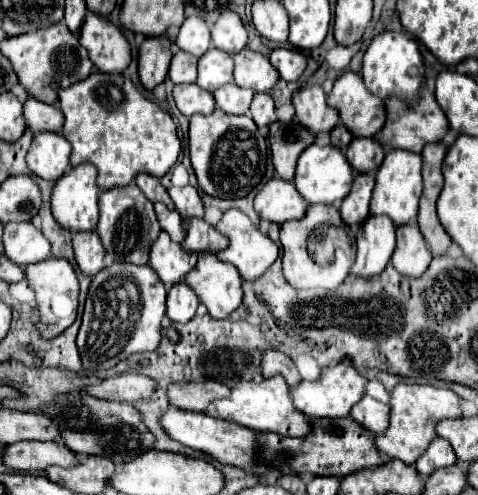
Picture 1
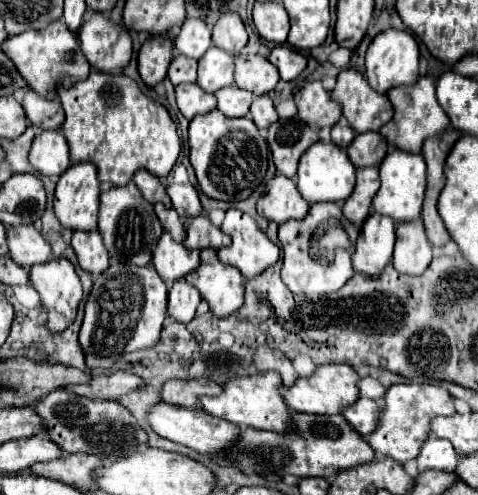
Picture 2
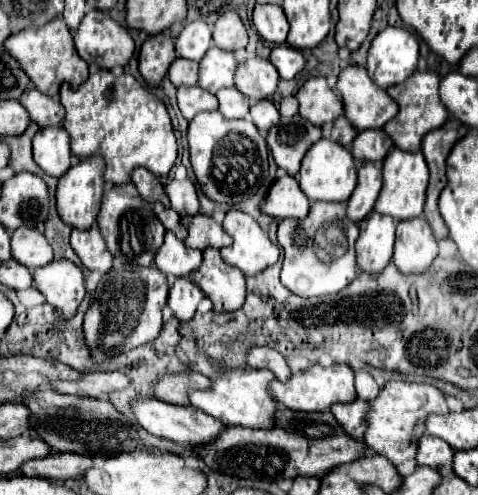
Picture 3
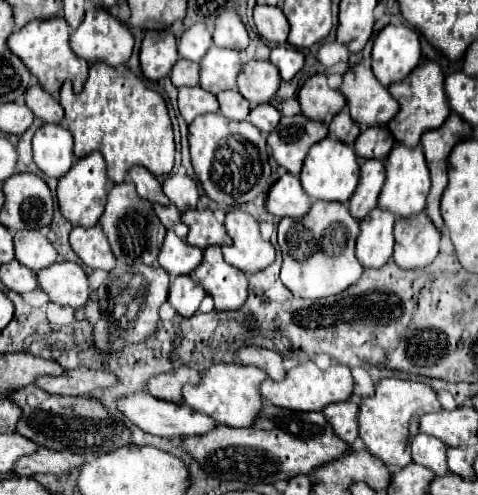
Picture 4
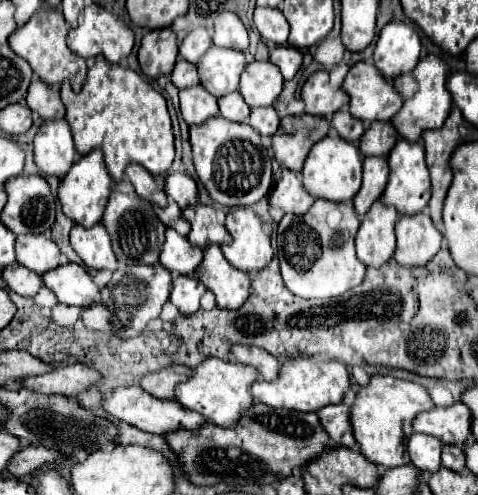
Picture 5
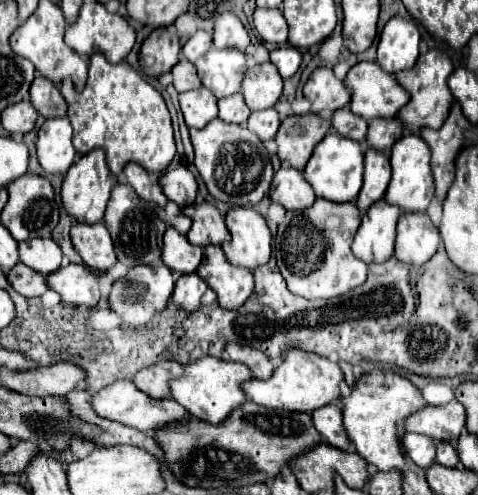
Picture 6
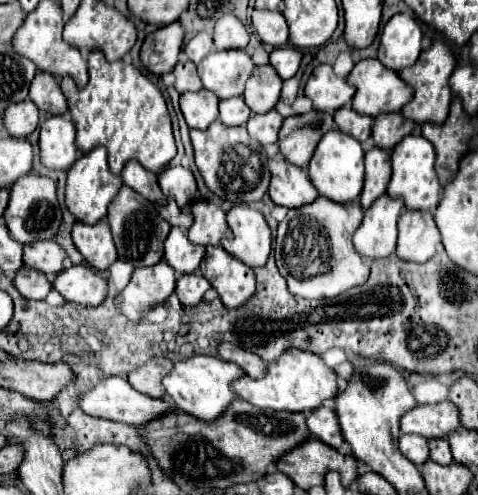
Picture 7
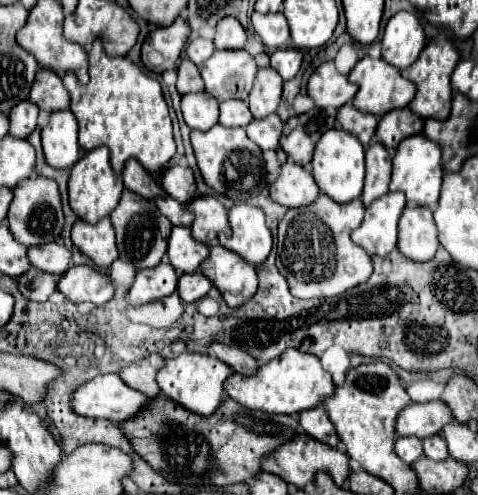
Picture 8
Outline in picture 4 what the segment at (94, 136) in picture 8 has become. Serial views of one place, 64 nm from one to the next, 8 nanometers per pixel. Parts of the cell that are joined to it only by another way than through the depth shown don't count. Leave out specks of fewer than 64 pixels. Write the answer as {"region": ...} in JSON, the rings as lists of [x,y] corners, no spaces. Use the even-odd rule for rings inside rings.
{"region":[[[94,64],[90,68],[90,76],[82,88],[80,94],[74,94],[70,84],[64,84],[60,90],[60,104],[66,110],[66,122],[68,130],[74,136],[74,154],[78,158],[88,156],[90,152],[100,152],[106,158],[108,166],[108,178],[116,184],[124,182],[128,170],[132,166],[144,166],[154,176],[168,174],[174,166],[174,134],[172,134],[172,122],[168,116],[168,108],[164,98],[146,88],[140,78],[136,78],[132,72],[116,72],[116,68],[110,68],[106,64]]]}

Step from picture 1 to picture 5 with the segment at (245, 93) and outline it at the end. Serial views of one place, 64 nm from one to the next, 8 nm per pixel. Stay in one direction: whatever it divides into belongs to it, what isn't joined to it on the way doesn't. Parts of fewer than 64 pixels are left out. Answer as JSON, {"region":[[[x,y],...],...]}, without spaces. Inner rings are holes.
{"region":[[[230,92],[218,98],[218,106],[220,106],[220,116],[232,122],[246,122],[250,116],[250,106],[244,102],[240,92]]]}

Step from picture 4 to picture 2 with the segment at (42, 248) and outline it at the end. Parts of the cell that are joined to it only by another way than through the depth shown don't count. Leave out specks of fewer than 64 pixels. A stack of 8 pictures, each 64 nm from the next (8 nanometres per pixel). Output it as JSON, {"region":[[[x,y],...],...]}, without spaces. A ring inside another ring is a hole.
{"region":[[[18,224],[8,228],[6,240],[8,240],[10,258],[24,268],[32,268],[34,264],[44,264],[52,258],[50,244],[36,228],[32,228],[32,224]]]}

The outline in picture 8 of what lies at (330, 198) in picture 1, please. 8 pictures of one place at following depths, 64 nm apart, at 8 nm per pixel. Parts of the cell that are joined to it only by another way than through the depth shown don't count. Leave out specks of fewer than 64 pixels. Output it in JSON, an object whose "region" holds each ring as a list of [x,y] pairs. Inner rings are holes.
{"region":[[[328,130],[318,140],[314,158],[312,158],[312,174],[320,192],[330,196],[336,202],[352,202],[360,198],[364,188],[364,146],[356,136],[344,130]]]}

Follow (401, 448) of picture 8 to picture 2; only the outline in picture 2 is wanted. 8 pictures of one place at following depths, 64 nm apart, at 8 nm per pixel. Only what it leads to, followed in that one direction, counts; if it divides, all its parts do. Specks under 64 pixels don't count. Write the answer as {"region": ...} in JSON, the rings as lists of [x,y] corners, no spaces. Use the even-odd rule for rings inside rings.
{"region":[[[432,436],[424,446],[418,460],[418,472],[426,470],[450,470],[454,472],[458,466],[458,456],[448,440]]]}

